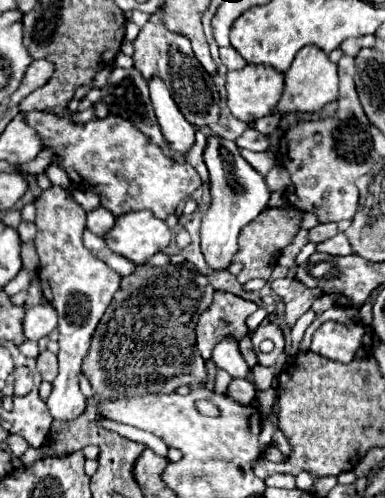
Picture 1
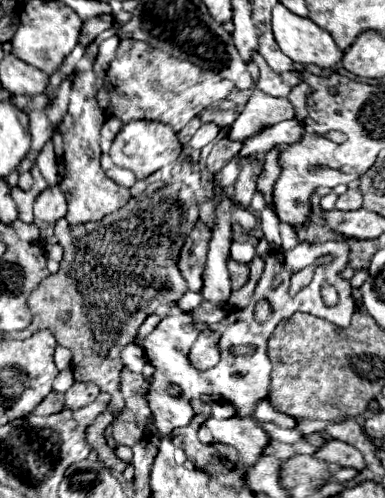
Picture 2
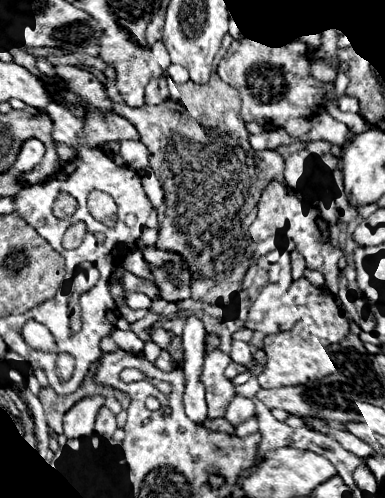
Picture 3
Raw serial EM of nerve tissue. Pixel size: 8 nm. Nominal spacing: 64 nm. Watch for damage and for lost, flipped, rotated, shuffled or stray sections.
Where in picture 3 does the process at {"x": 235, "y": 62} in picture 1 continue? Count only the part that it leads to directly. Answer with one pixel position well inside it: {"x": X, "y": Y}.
{"x": 333, "y": 491}

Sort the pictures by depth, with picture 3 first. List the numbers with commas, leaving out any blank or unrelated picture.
3, 2, 1

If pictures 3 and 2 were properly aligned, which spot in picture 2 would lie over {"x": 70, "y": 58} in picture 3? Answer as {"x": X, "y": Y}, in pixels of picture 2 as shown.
{"x": 109, "y": 455}

